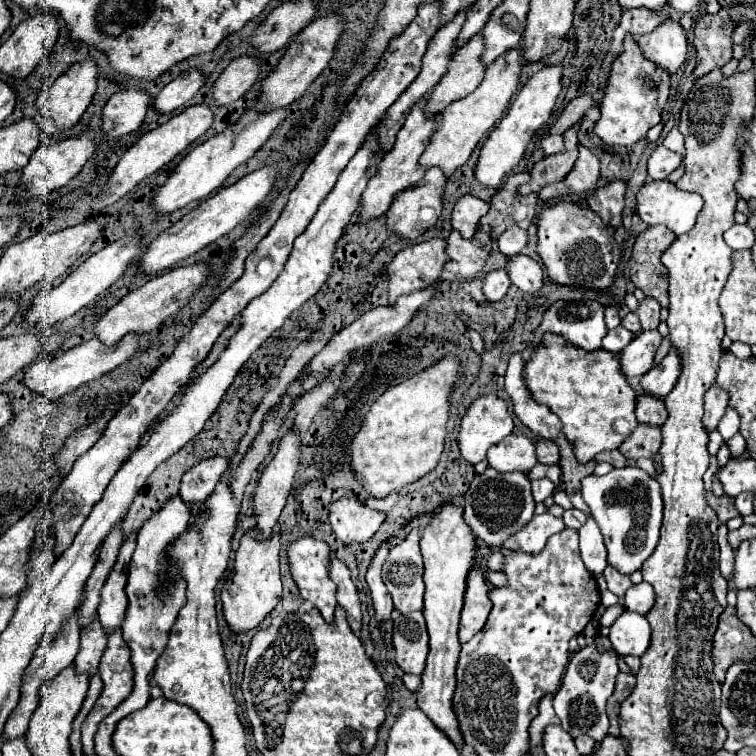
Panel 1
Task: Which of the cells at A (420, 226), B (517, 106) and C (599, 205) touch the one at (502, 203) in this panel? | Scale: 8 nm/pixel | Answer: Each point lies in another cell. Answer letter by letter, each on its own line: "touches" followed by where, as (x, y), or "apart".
A: apart
B: touches (503, 181)
C: apart

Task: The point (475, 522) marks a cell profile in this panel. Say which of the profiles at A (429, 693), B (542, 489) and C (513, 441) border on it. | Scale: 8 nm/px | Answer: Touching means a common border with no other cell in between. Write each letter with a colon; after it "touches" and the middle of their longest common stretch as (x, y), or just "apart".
A: touches (467, 523)
B: touches (531, 493)
C: touches (508, 471)

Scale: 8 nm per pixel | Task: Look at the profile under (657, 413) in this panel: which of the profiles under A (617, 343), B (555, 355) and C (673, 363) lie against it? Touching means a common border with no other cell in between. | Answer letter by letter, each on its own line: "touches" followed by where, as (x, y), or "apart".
A: apart
B: touches (635, 408)
C: touches (652, 394)

